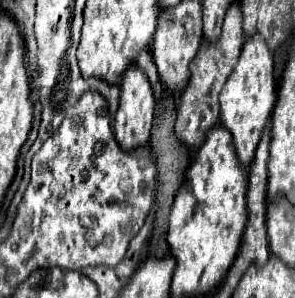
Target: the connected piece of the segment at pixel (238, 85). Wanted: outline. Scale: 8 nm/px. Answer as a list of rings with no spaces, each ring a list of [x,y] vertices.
[[[259,34],[249,36],[243,44],[239,64],[231,72],[221,92],[221,124],[229,130],[237,158],[243,168],[249,168],[251,158],[255,158],[255,146],[259,144],[261,132],[273,112],[275,100],[277,94],[275,94],[275,76],[273,76],[273,56]]]

